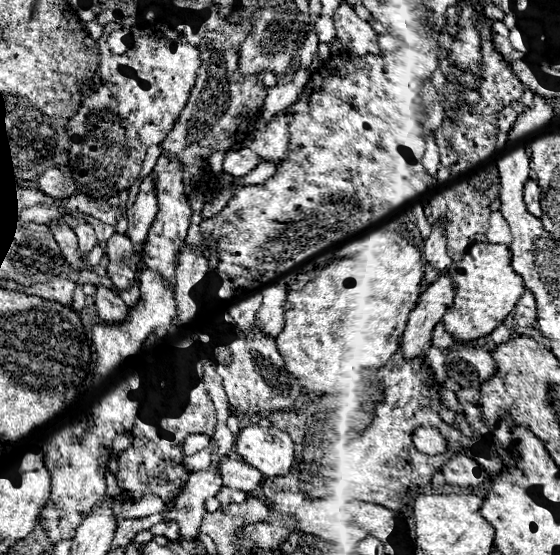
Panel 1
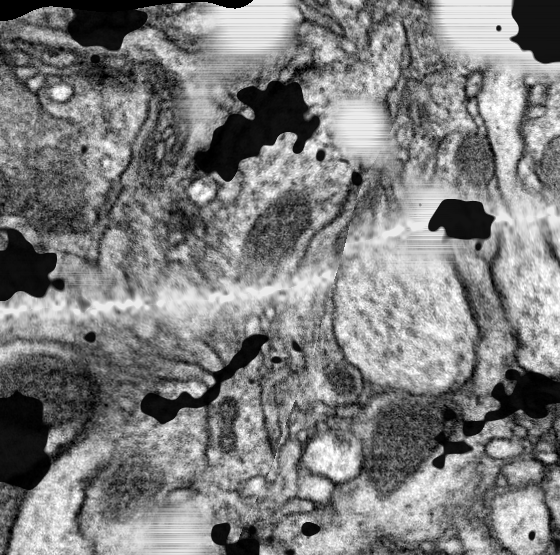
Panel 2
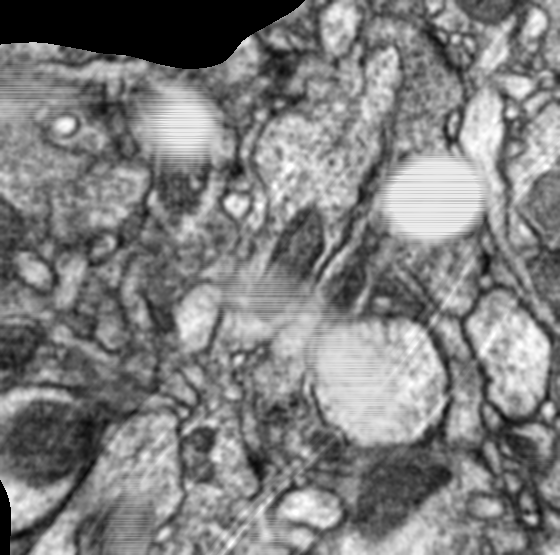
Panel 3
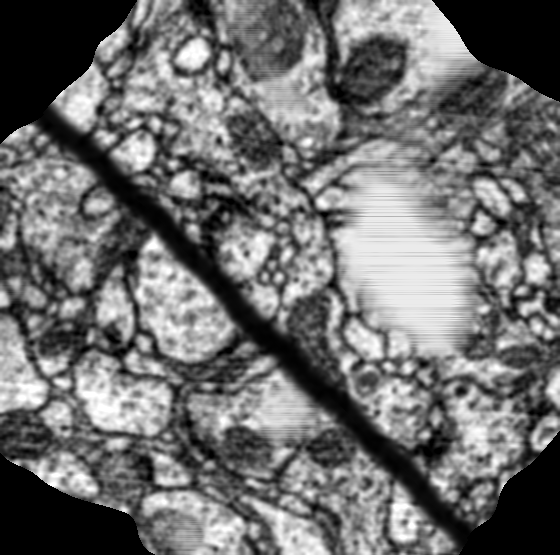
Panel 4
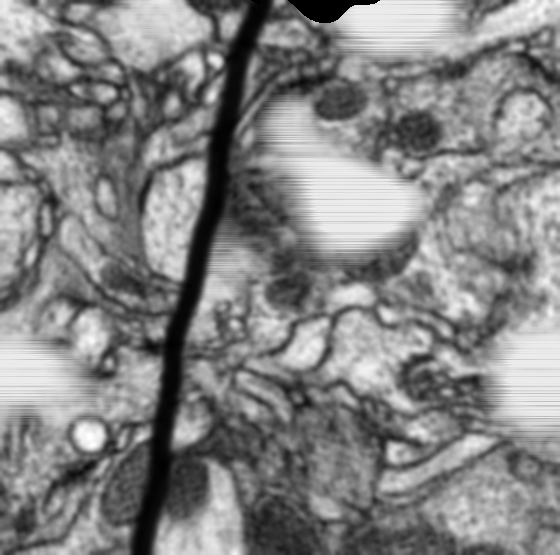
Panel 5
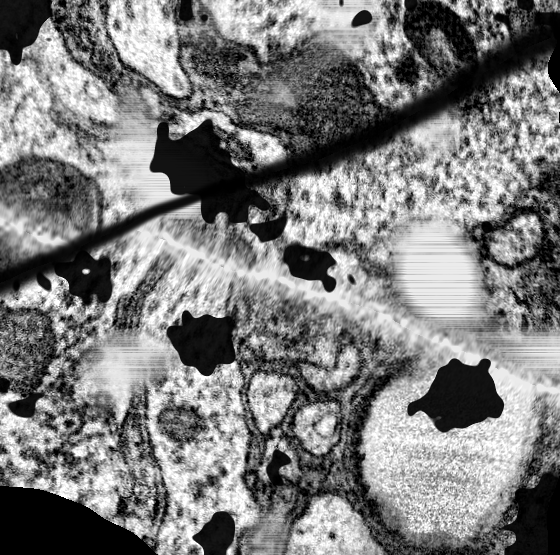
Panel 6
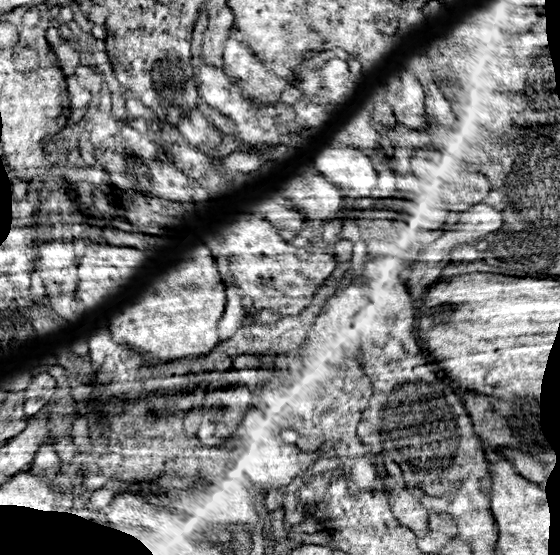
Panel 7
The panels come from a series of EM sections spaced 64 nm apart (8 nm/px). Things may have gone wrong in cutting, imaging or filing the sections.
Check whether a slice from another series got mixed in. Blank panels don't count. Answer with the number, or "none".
6

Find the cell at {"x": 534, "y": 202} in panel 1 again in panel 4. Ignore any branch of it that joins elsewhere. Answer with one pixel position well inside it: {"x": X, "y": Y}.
{"x": 168, "y": 473}

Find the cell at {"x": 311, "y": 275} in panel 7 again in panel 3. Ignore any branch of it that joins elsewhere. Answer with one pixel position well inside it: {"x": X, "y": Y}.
{"x": 291, "y": 344}

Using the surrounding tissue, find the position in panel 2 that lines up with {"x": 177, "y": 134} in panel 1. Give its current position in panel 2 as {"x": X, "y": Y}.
{"x": 138, "y": 166}

